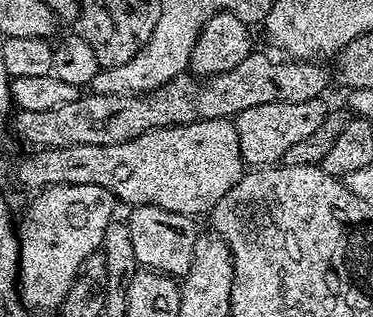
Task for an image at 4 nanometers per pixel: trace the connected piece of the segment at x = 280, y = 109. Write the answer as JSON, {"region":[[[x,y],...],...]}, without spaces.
{"region":[[[320,98],[294,103],[268,103],[243,109],[243,113],[235,117],[242,159],[257,169],[280,164],[291,145],[307,141],[307,137],[311,137],[311,133],[315,133],[315,129],[323,125],[323,121],[330,113],[330,108],[325,107],[325,102],[324,98]]]}

